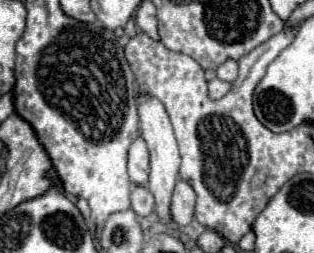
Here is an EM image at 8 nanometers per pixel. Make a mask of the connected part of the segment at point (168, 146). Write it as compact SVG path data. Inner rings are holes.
M138 97L138 115L140 115L140 133L142 139L148 145L150 151L150 181L148 181L148 189L156 199L156 213L158 219L162 223L170 223L172 215L170 215L170 199L172 199L172 191L174 185L178 181L178 167L180 167L180 155L178 155L178 145L174 139L174 131L168 119L168 113L164 109L164 105L160 105L160 101L156 101L154 97Z

